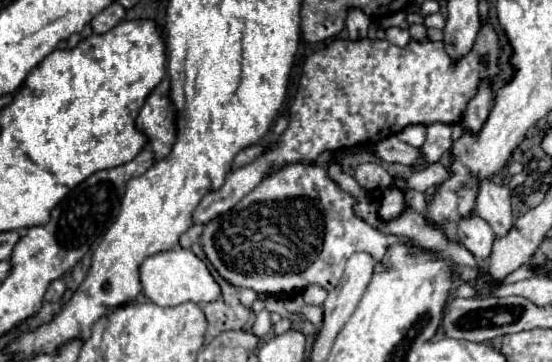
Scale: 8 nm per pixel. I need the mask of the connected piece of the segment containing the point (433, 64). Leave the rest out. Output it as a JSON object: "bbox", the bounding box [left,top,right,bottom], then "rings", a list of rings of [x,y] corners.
{"bbox":[193,18,501,224],"rings":[[[487,18],[481,24],[481,30],[477,34],[477,40],[469,54],[459,56],[459,60],[453,60],[445,52],[443,42],[417,42],[411,40],[407,46],[399,48],[395,44],[389,44],[389,40],[333,40],[329,46],[313,52],[307,56],[307,66],[303,62],[303,74],[299,80],[299,88],[295,94],[295,100],[289,108],[289,126],[287,130],[257,158],[253,164],[247,164],[239,170],[233,170],[227,174],[225,184],[219,190],[213,190],[203,196],[199,206],[193,210],[193,224],[207,224],[209,220],[217,218],[219,214],[231,210],[245,194],[249,194],[267,174],[269,168],[291,164],[291,162],[311,162],[323,152],[335,152],[339,148],[353,148],[353,146],[371,146],[377,144],[389,136],[395,136],[405,126],[411,124],[457,124],[465,116],[465,104],[473,100],[473,92],[477,92],[481,82],[493,82],[495,76],[501,74],[499,66],[501,56],[501,42],[499,36]]]}

